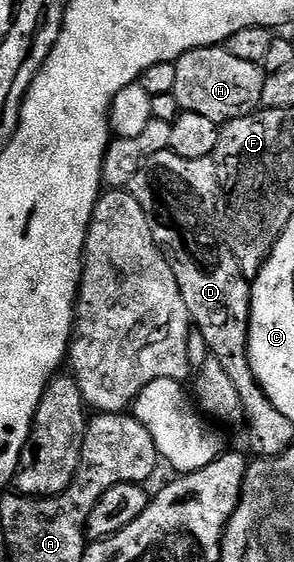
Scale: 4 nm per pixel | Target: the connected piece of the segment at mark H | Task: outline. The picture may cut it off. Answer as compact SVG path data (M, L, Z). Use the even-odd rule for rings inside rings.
M223 44L186 51L176 58L174 64L178 76L174 78L171 93L174 99L178 99L183 112L214 119L214 123L222 127L228 121L249 117L261 108L265 70L260 65L246 63L246 59L237 59L235 55L230 55Z

